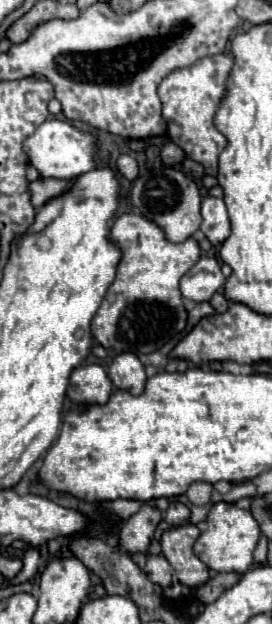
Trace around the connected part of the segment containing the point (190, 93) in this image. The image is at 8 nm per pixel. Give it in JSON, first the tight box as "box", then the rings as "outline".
{"box":[158,54,232,174],"outline":[[[216,54],[210,58],[198,60],[194,66],[172,72],[158,86],[162,100],[162,116],[168,122],[168,134],[174,144],[178,144],[190,160],[196,160],[204,166],[206,174],[218,174],[218,154],[226,148],[228,140],[214,126],[214,112],[220,98],[224,96],[224,82],[232,70],[232,58],[226,54]]]}

